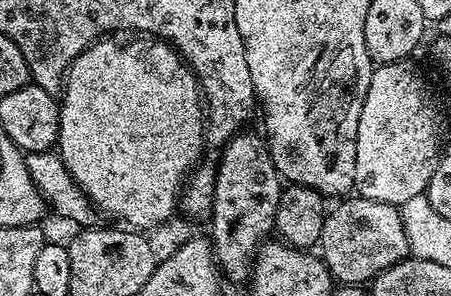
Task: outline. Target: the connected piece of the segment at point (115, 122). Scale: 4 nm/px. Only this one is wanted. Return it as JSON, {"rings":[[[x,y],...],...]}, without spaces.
{"rings":[[[106,36],[91,44],[66,71],[57,149],[76,184],[101,213],[123,218],[130,228],[158,226],[168,221],[174,210],[176,214],[184,179],[199,165],[204,147],[204,95],[193,70],[167,43],[138,40],[142,42],[121,46],[112,39]]]}

